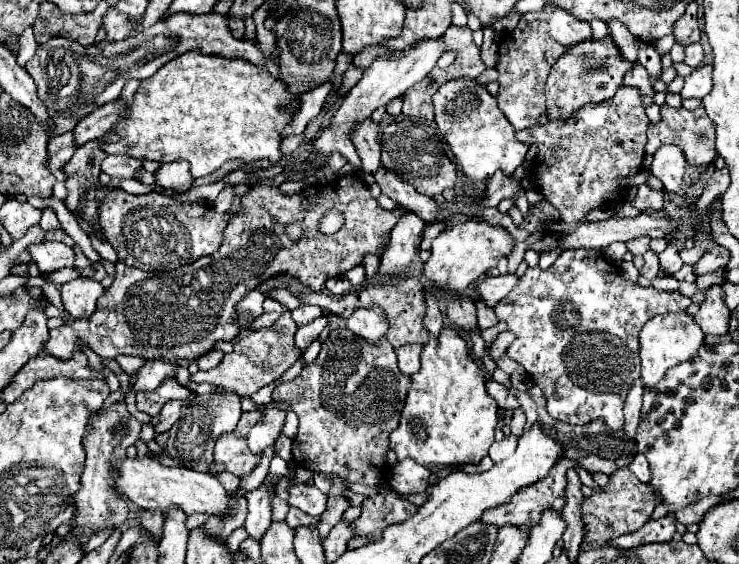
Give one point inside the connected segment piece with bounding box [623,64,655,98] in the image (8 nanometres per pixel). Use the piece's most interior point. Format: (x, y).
(638, 78)

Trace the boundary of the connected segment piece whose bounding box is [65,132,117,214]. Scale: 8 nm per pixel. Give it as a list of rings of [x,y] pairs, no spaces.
[[[107,132],[105,138],[95,138],[83,146],[79,146],[77,152],[73,154],[73,158],[65,164],[65,172],[67,172],[65,186],[69,190],[65,206],[71,210],[71,214],[77,214],[77,210],[81,208],[79,200],[85,194],[85,190],[89,188],[85,184],[99,182],[101,158],[107,156],[105,152],[101,152],[101,144],[105,144],[105,142],[117,142],[117,134]]]

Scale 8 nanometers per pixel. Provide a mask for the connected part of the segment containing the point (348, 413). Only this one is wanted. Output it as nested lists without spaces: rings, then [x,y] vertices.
[[[337,328],[331,330],[313,364],[303,368],[295,380],[277,384],[273,390],[273,402],[287,404],[299,416],[293,460],[301,468],[335,474],[335,482],[339,482],[331,486],[327,510],[317,524],[321,540],[349,508],[341,482],[379,484],[385,478],[389,434],[397,428],[409,386],[411,378],[397,370],[397,354],[387,338],[371,346],[351,330]]]

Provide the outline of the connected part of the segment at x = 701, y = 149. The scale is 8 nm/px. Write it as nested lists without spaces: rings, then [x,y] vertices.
[[[663,104],[661,116],[663,120],[659,124],[647,128],[647,144],[645,144],[647,154],[655,154],[657,148],[661,148],[663,144],[675,144],[685,152],[685,158],[689,164],[707,166],[715,160],[715,130],[703,106],[699,106],[697,110],[685,110],[685,108],[671,108]]]

